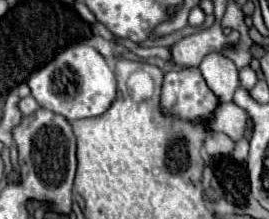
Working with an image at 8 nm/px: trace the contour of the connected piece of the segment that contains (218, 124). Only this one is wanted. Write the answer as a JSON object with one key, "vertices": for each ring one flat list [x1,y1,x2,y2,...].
{"vertices":[[223,104,215,110,215,118,211,120,211,130,223,132,237,142,245,134,245,124,247,124,247,114,243,108,235,104]]}

